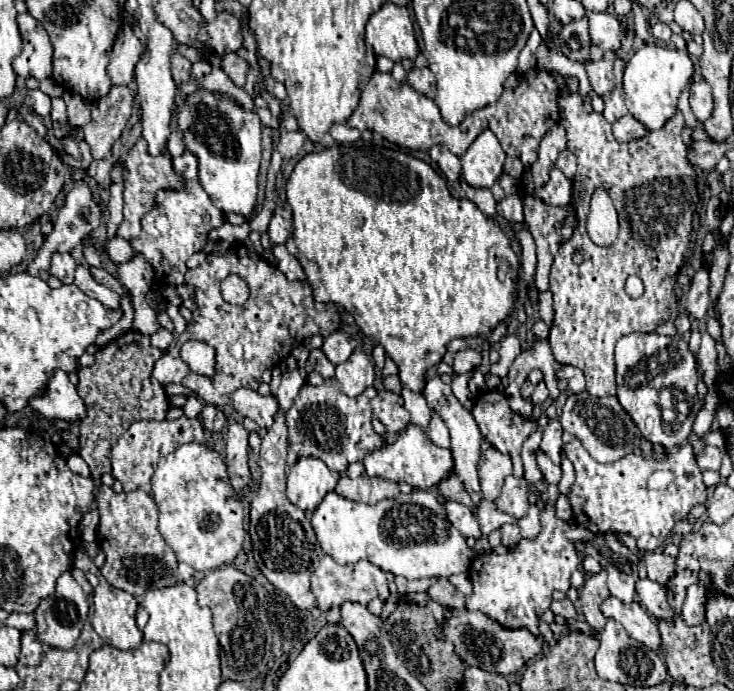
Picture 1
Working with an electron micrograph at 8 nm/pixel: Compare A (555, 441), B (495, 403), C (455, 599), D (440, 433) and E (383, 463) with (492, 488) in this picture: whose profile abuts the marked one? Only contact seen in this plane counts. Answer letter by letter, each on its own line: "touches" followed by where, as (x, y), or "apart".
A: apart
B: touches (504, 452)
C: apart
D: apart
E: apart

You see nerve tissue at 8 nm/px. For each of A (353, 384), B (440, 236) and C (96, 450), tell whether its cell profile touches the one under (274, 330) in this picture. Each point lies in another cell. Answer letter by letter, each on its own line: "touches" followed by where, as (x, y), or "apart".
A: apart
B: touches (318, 299)
C: touches (153, 368)

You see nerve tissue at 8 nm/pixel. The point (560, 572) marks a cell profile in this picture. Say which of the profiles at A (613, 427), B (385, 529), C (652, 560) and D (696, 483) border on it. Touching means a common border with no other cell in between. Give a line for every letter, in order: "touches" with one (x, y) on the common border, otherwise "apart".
A: apart
B: touches (471, 564)
C: apart
D: touches (585, 527)

